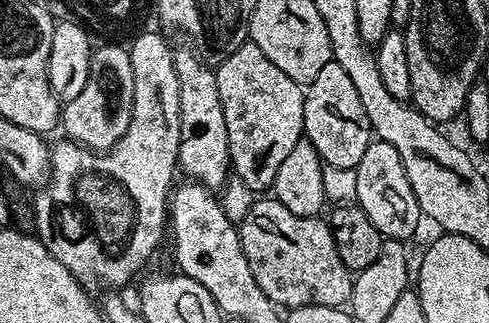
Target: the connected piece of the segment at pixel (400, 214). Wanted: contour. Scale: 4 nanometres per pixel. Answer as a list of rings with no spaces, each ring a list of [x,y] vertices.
[[[370,141],[365,157],[359,159],[356,167],[359,187],[356,204],[375,223],[385,239],[409,239],[413,228],[423,221],[423,214],[417,198],[413,195],[411,183],[405,179],[403,159],[397,155],[395,147],[386,141]]]

